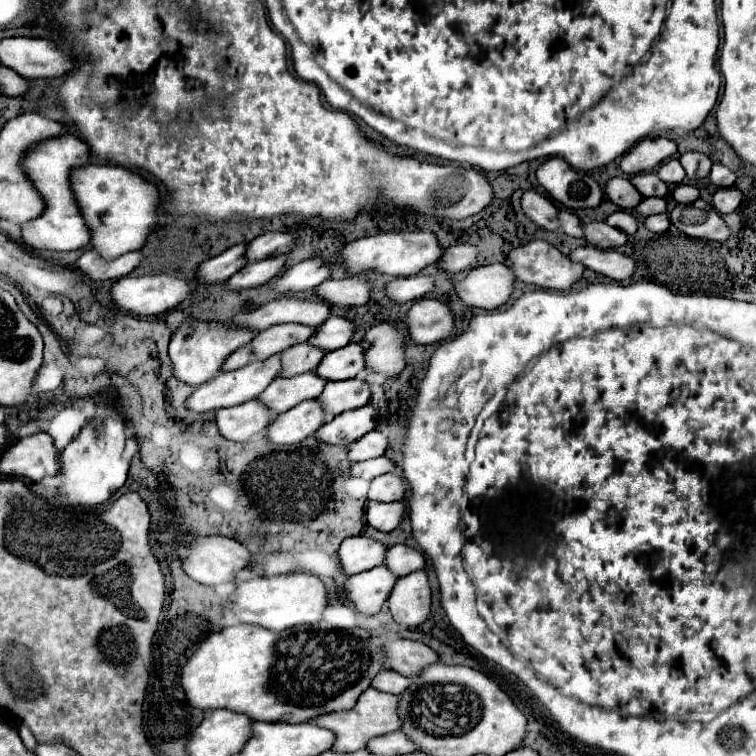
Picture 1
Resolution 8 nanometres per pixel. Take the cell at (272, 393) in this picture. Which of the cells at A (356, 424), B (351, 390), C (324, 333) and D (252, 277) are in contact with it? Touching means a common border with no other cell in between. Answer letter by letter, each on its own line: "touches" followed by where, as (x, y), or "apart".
A: apart
B: touches (322, 391)
C: apart
D: apart

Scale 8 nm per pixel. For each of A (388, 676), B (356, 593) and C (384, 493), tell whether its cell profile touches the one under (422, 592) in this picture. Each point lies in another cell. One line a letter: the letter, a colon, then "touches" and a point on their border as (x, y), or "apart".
A: apart
B: touches (390, 592)
C: apart

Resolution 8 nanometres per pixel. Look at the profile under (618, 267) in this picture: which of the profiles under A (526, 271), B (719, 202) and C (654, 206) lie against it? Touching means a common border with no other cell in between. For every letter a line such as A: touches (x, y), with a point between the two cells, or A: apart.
A: touches (576, 262)
B: apart
C: apart

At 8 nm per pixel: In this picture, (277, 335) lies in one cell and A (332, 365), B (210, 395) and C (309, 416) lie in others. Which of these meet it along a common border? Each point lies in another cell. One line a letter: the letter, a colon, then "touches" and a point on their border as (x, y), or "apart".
A: apart
B: touches (266, 358)
C: apart

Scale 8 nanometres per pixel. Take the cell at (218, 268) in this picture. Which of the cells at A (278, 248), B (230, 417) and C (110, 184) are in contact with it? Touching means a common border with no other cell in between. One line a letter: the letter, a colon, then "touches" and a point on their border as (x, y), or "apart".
A: touches (244, 253)
B: apart
C: apart

